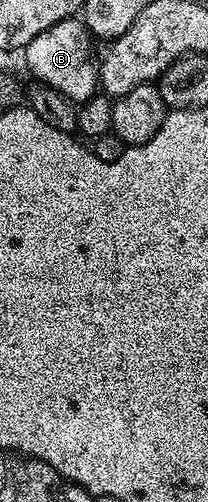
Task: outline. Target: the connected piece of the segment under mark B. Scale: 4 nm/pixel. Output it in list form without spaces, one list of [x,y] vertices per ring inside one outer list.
[[[76,17],[49,26],[39,36],[34,37],[23,50],[22,55],[29,71],[38,79],[39,84],[60,92],[70,102],[81,105],[97,94],[98,61],[90,49],[92,37],[85,22]]]

